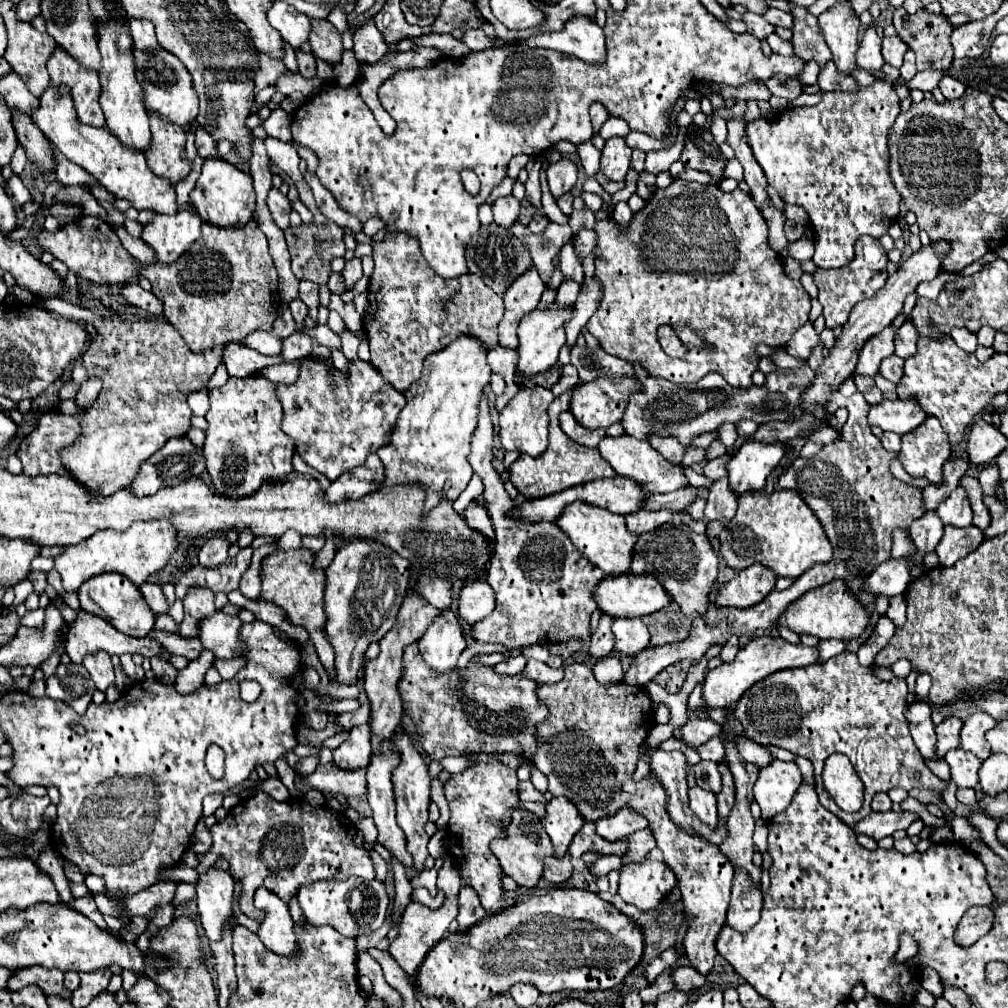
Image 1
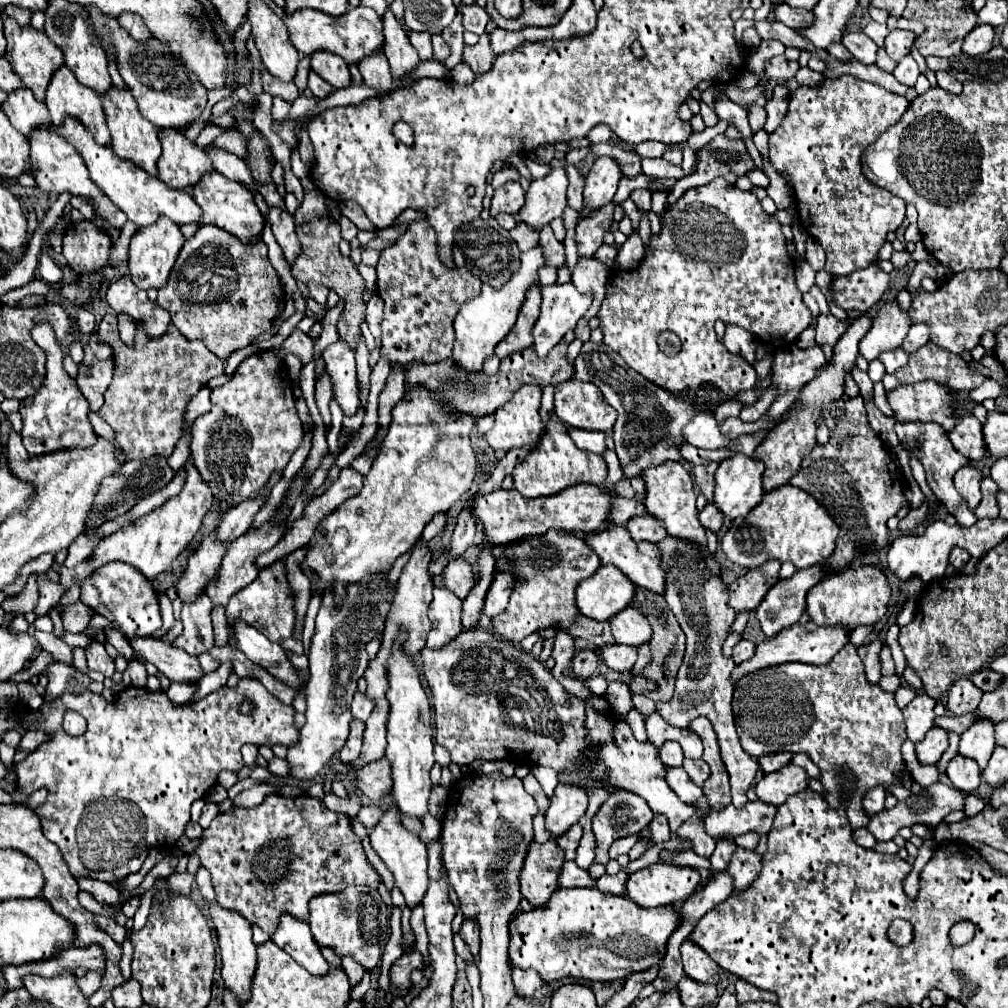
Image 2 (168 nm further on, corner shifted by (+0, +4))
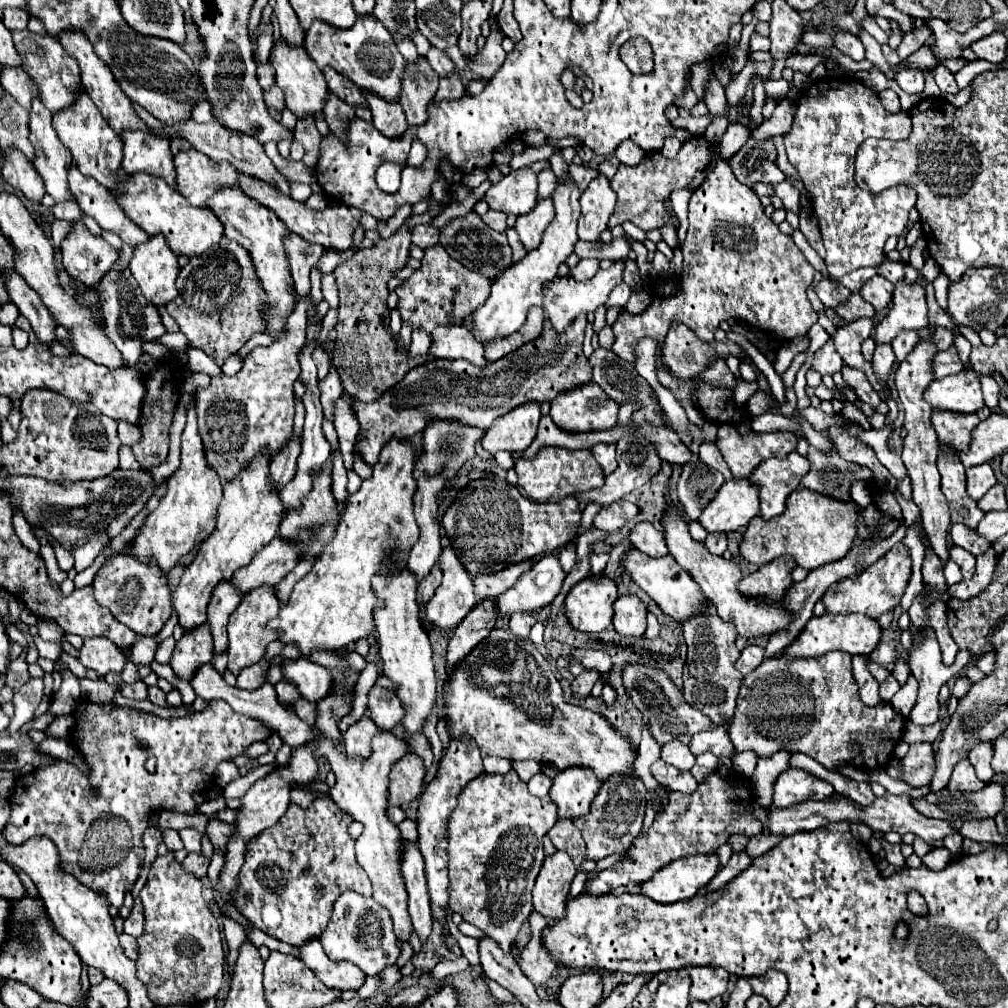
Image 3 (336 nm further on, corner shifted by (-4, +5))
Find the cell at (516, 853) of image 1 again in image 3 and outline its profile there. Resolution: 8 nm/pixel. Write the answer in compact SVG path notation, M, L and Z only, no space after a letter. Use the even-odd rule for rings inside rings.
M557 851L547 857L533 887L533 907L537 913L551 921L565 917L565 901L569 899L569 887L577 873L571 857Z

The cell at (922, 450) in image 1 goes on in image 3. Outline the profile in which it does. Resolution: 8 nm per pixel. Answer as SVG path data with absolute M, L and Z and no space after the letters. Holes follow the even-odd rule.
M941 445L937 469L941 473L941 491L943 491L943 495L947 497L947 503L949 503L951 523L963 523L969 529L975 529L985 513L967 495L965 467L959 461L957 451L953 451L947 445Z

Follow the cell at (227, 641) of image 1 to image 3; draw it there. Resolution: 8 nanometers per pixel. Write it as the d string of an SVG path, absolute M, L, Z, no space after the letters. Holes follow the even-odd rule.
M301 657L283 663L283 679L293 681L299 693L313 703L321 697L329 697L329 689L333 689L333 675L329 669Z

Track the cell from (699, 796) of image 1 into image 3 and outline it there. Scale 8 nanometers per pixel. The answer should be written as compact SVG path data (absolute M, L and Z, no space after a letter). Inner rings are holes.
M655 761L651 767L651 775L661 787L667 787L669 791L681 791L681 793L693 793L697 787L695 777L689 771L679 771L667 763Z

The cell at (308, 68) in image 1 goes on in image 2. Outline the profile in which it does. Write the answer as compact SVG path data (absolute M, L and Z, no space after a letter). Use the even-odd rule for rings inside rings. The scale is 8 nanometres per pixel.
M313 70L309 72L309 90L313 92L313 96L317 98L327 98L333 92L333 86L329 86L321 76L313 74Z

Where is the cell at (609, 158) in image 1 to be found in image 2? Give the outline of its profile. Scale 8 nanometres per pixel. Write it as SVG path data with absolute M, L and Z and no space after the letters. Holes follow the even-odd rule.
M605 156L595 160L585 180L585 206L589 208L589 212L611 202L621 178L623 174L615 158Z

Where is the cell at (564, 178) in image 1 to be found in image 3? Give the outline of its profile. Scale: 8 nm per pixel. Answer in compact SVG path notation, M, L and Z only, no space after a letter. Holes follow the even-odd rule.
M547 197L545 201L537 203L537 207L533 209L533 213L517 217L513 229L517 231L521 243L523 243L523 247L527 251L531 251L531 249L535 249L539 245L539 241L541 241L547 225L549 225L549 221L553 219L553 213L555 213L553 203Z

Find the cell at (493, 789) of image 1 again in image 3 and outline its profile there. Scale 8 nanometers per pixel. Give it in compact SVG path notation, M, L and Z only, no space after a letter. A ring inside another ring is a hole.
M511 769L505 775L481 773L465 785L457 797L457 807L447 823L447 855L449 855L449 909L459 913L463 921L479 927L491 939L495 939L503 951L511 951L519 927L527 921L533 911L531 889L539 875L539 869L545 861L543 839L547 831L557 821L557 805L551 797L533 797L527 789L527 783Z

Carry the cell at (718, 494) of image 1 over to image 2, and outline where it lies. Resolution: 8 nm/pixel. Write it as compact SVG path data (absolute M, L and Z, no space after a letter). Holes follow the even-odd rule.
M707 502L705 508L699 512L699 520L705 528L709 528L713 532L719 532L721 526L725 524L725 514L717 508L715 502Z

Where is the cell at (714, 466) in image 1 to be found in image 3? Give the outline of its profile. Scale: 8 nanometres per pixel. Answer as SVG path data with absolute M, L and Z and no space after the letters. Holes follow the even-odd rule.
M699 459L685 463L677 481L677 503L685 517L689 521L697 519L705 505L713 501L723 483L723 475Z

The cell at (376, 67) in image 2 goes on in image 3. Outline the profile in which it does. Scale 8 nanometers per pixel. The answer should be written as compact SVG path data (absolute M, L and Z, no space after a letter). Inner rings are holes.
M365 93L365 97L367 97L367 103L373 113L373 125L381 133L385 133L385 137L401 137L401 133L405 133L405 127L407 127L405 113L403 113L401 105L387 103L373 93Z

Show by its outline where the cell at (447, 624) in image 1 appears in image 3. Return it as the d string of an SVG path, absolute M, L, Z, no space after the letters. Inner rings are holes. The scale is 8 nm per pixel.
M445 535L441 539L441 547L443 551L437 563L443 571L443 581L437 587L431 601L427 603L425 615L435 627L451 629L463 621L463 617L475 607L477 601L473 581L455 557Z

